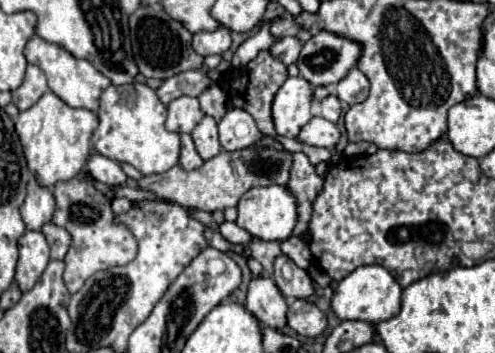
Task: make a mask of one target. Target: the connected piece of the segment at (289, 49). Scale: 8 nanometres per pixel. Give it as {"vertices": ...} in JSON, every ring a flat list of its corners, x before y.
{"vertices":[[286,36,286,38,282,38,280,42,276,42,276,44,270,48,270,52,272,52,274,56,278,56,284,64,296,64,296,60,298,60,298,56,300,56,300,48,302,48,302,44,300,44,298,38]]}

